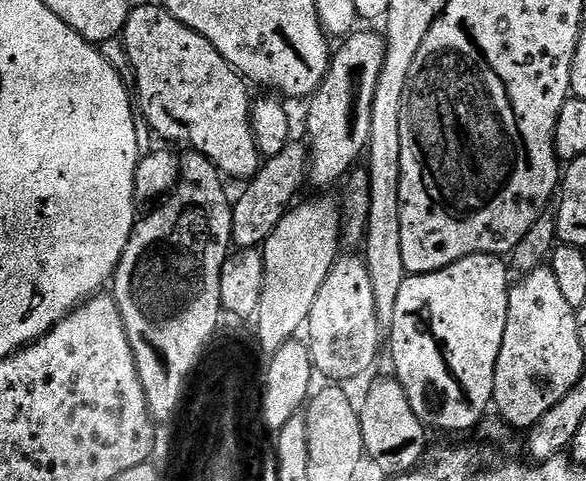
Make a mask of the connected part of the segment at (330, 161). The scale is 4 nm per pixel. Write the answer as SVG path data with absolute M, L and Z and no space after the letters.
M359 32L342 38L343 46L334 50L325 79L306 102L310 184L342 182L358 162L355 160L364 156L369 143L373 115L371 104L383 70L387 42L380 34L378 37L375 33Z

